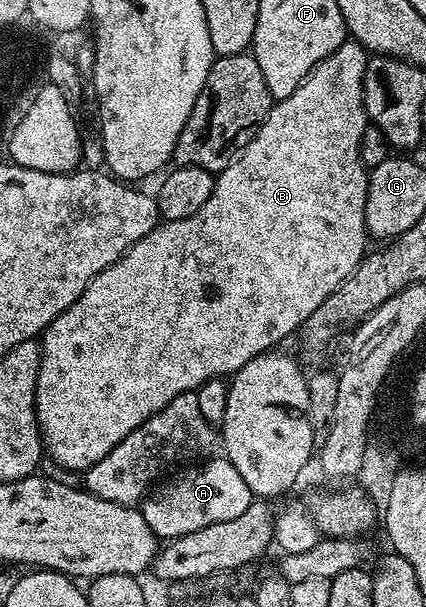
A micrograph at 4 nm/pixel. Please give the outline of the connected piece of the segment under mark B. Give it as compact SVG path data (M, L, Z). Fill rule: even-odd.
M347 38L331 56L326 56L315 69L308 74L289 94L289 98L276 100L272 103L265 122L260 124L257 134L232 160L231 165L215 176L213 194L197 214L189 214L189 218L180 220L163 220L153 231L141 238L117 262L113 262L97 278L85 286L81 298L69 306L41 334L41 370L37 374L37 390L35 391L35 417L39 423L39 434L43 438L43 447L48 457L52 456L63 468L82 474L92 468L125 434L133 434L141 422L145 422L153 414L157 414L177 394L195 392L202 384L210 380L230 378L234 376L245 362L265 351L274 349L286 336L302 329L311 317L329 298L348 280L353 270L363 260L368 251L369 237L365 226L365 200L367 198L367 182L369 169L361 162L361 134L369 126L365 102L363 101L363 79L369 52L355 39Z

